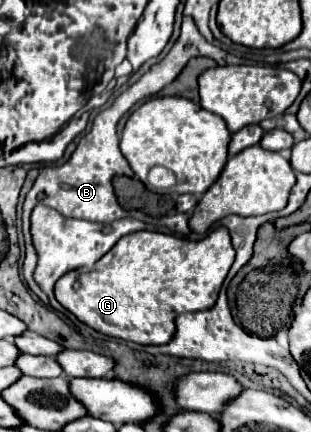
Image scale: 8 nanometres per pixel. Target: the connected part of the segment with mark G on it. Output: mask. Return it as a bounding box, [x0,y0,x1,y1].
[55,226,233,344]

